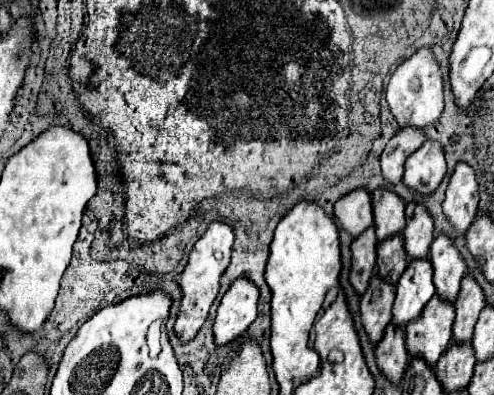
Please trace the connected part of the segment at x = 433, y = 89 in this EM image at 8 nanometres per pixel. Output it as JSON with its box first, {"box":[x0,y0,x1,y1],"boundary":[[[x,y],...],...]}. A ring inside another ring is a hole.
{"box":[385,48,443,128],"boundary":[[[429,48],[417,50],[411,58],[407,58],[391,76],[387,92],[385,92],[389,110],[401,128],[427,128],[437,122],[443,112],[443,80],[441,70],[433,58]]]}

